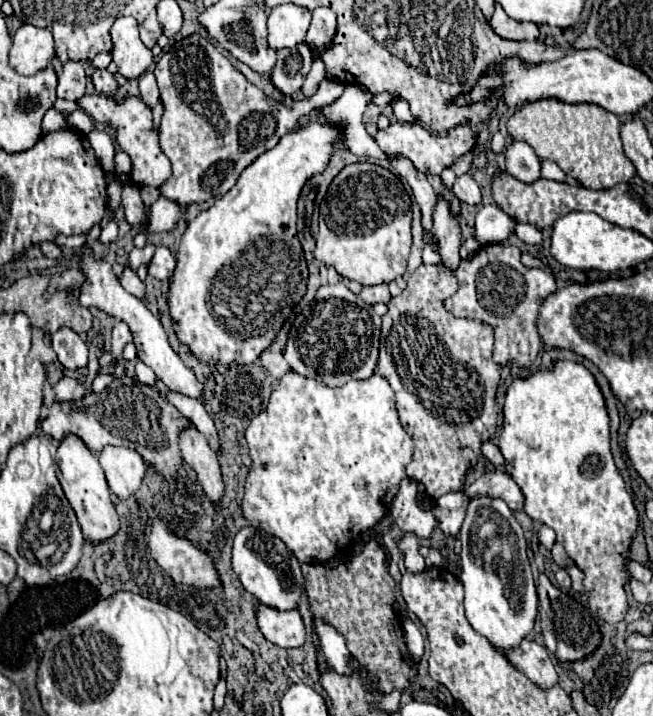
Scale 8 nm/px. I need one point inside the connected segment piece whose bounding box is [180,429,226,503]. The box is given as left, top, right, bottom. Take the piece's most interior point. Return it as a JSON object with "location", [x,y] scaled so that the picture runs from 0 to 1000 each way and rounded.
{"location":[300,631]}

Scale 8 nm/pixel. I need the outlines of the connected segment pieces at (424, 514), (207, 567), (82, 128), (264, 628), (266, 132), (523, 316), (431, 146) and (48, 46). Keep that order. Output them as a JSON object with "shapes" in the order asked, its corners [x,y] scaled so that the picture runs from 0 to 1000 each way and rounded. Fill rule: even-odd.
{"shapes":[[[[616,669],[613,683],[597,705],[597,716],[616,742],[634,742],[640,750],[658,750],[668,739],[662,714],[649,714],[637,705],[637,672]]],[[[239,722],[233,728],[233,739],[227,747],[227,767],[230,767],[233,781],[245,789],[245,795],[254,803],[260,803],[263,811],[270,811],[270,814],[285,814],[300,823],[328,823],[328,820],[340,817],[340,809],[337,809],[337,800],[331,795],[328,781],[315,770],[309,770],[300,758],[291,758],[291,753],[276,750],[266,742],[260,742],[251,733],[248,722]]],[[[113,155],[101,169],[104,169],[104,175],[110,180],[116,180],[116,183],[123,183],[129,189],[135,189],[138,183],[144,183],[144,172],[141,172],[141,166],[129,155]]],[[[395,842],[392,867],[401,887],[432,906],[456,906],[469,898],[469,878],[456,851],[426,853]]],[[[303,46],[270,57],[239,88],[236,105],[251,144],[242,183],[245,205],[263,228],[263,244],[245,258],[245,270],[276,289],[340,275],[361,258],[368,242],[386,225],[423,205],[429,191],[453,177],[462,161],[515,141],[527,127],[527,119],[518,113],[496,113],[484,135],[447,141],[441,152],[420,138],[413,141],[395,122],[377,113],[325,57]]],[[[778,337],[735,345],[732,353],[720,365],[708,365],[695,381],[704,401],[680,429],[695,443],[717,443],[753,454],[760,471],[757,507],[790,507],[799,518],[815,518],[830,487],[818,448],[827,423],[851,406],[848,384],[833,376],[802,373],[796,365],[796,348]]],[[[606,169],[606,172],[597,172],[594,180],[579,183],[576,197],[579,197],[579,205],[594,219],[622,219],[649,244],[674,244],[677,236],[689,233],[701,219],[708,219],[708,216],[714,216],[726,208],[729,186],[723,183],[723,177],[717,172],[698,175],[686,186],[671,189],[671,186],[662,186],[662,183],[652,183],[652,177],[646,177],[643,172],[613,172],[613,169]]],[[[34,35],[21,49],[15,68],[15,91],[34,105],[52,105],[77,91],[83,80],[83,57],[74,41]]]]}

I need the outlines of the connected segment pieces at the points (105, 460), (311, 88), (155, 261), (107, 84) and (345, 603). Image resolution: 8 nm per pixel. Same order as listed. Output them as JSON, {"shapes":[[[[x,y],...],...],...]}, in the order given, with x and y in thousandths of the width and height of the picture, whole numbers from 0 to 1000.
{"shapes":[[[[159,624],[150,635],[150,644],[162,661],[172,689],[181,697],[196,697],[211,686],[224,649],[208,630],[190,624]]],[[[484,82],[484,85],[478,88],[478,96],[475,96],[475,102],[472,102],[466,119],[462,119],[466,135],[478,135],[496,108],[499,108],[499,102],[496,102],[496,88],[493,88],[490,82]]],[[[242,345],[239,356],[230,365],[227,381],[245,392],[254,392],[260,390],[260,384],[266,384],[266,373],[270,373],[270,362],[263,359],[263,353],[254,345]]],[[[144,96],[141,116],[144,116],[144,124],[162,135],[175,135],[181,130],[181,113],[165,96]]],[[[570,753],[557,761],[554,772],[508,795],[466,786],[462,803],[478,856],[499,865],[530,890],[536,912],[579,946],[582,965],[597,968],[600,962],[625,959],[637,943],[637,923],[622,906],[616,873],[600,851],[606,814],[594,800],[594,778],[585,761]]]]}

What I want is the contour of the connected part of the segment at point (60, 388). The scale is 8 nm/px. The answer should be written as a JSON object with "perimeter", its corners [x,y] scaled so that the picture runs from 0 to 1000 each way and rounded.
{"perimeter":[[[95,527],[86,538],[83,538],[83,549],[86,549],[86,557],[89,563],[98,563],[98,560],[116,560],[129,552],[129,541],[123,532],[110,529],[110,527]]]}

